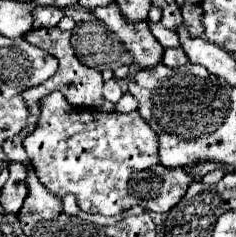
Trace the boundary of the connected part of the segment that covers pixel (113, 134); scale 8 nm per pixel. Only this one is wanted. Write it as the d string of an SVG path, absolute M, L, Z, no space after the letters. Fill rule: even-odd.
M62 92L42 98L40 120L22 144L50 194L56 198L74 194L80 210L102 216L122 214L136 204L148 212L168 212L194 180L188 170L160 164L156 132L138 112L120 114L76 108L66 102Z

